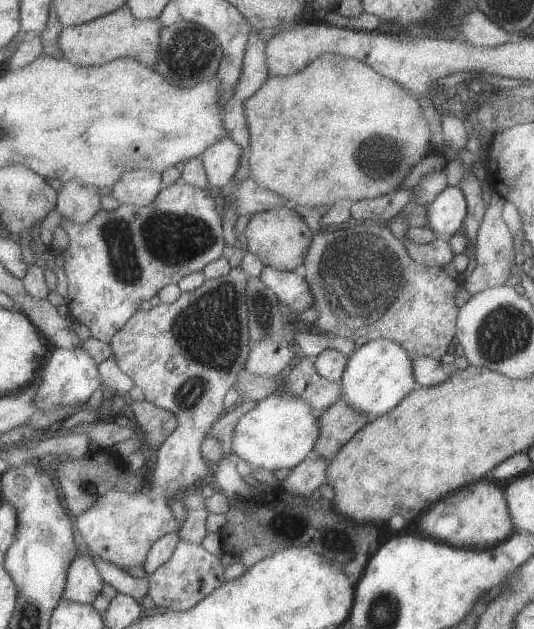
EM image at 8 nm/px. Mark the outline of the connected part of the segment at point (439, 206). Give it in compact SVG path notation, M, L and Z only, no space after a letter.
M448 186L434 201L426 206L429 225L438 237L450 238L456 232L463 231L467 210L467 201L460 186Z

